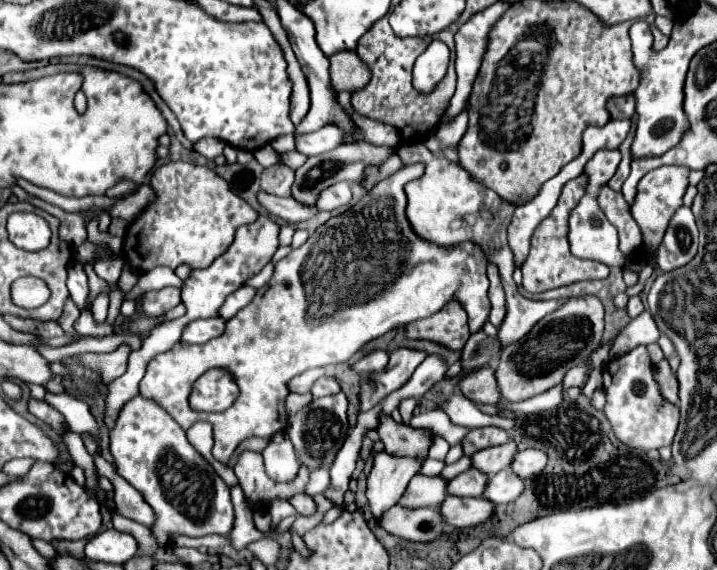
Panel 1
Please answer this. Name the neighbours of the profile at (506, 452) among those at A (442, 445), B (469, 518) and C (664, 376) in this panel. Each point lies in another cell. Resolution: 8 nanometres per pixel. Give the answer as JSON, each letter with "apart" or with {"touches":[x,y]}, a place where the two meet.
{"A":"apart","B":"apart","C":"apart"}

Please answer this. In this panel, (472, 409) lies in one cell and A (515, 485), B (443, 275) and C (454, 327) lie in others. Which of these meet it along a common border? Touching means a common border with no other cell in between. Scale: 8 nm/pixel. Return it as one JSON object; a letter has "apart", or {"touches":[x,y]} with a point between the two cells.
{"A":"apart","B":"apart","C":"apart"}

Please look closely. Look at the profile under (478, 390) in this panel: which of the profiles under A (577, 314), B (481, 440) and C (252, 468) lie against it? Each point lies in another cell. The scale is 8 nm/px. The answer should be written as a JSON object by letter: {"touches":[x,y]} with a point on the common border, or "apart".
{"A":{"touches":[498,385]},"B":"apart","C":"apart"}

